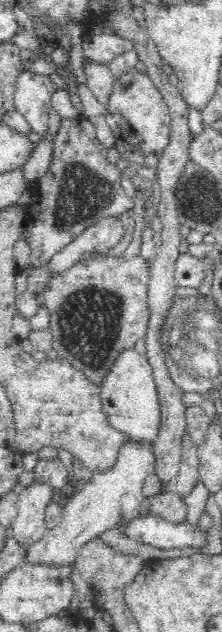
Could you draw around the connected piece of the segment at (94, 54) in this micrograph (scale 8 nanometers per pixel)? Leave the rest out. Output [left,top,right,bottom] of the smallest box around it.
[82,31,133,63]

